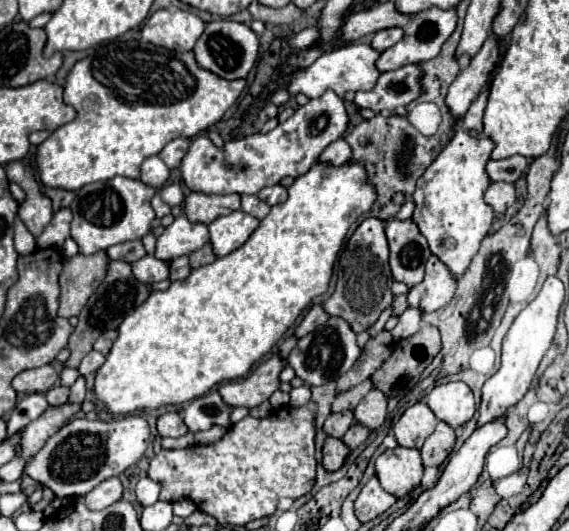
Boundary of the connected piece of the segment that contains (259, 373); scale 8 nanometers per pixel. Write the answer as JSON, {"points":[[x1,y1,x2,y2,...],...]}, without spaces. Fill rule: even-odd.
{"points":[[278,352,272,354,266,362,256,366,250,376,234,382,224,382,218,392,222,394,224,402,230,402,230,406,246,406,254,408,266,402,274,390,280,386,280,372,288,366,286,358,280,358]]}

